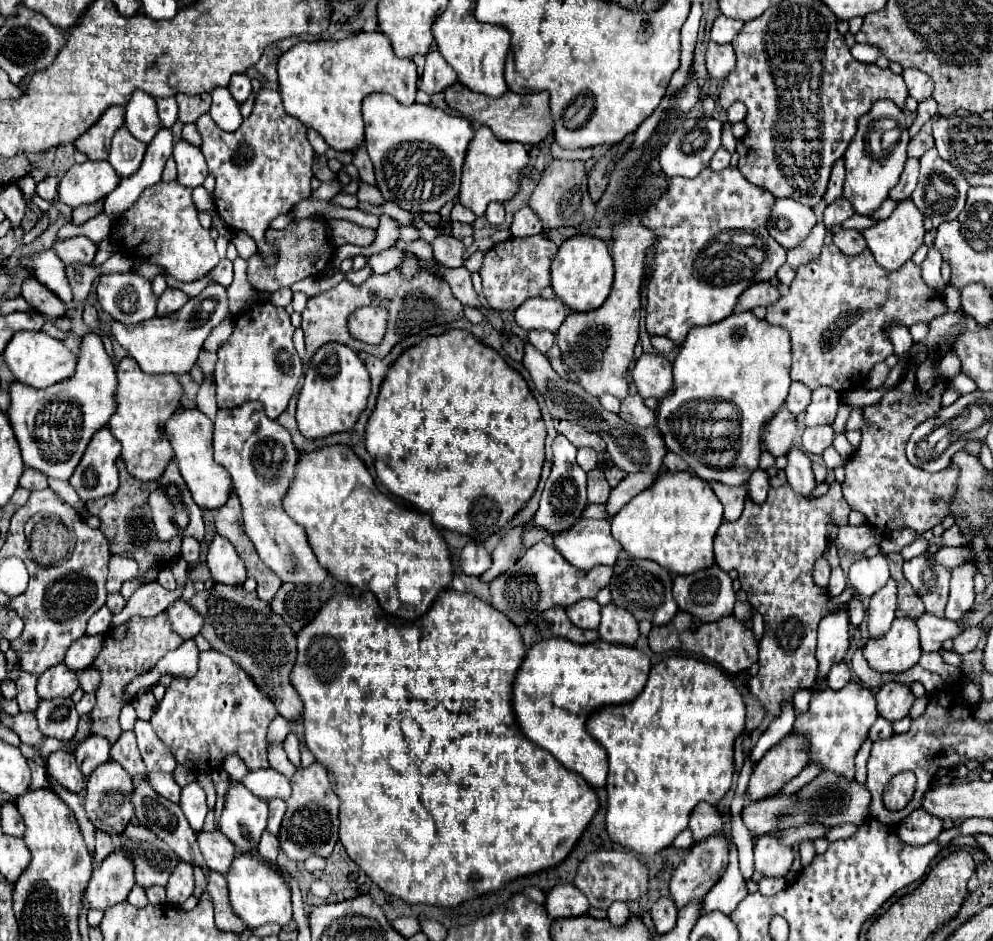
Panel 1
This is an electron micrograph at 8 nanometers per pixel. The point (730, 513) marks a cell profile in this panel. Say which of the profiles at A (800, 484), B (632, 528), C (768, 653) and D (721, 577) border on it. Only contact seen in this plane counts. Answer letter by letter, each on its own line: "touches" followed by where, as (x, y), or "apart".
A: apart
B: touches (717, 499)
C: touches (741, 512)
D: apart

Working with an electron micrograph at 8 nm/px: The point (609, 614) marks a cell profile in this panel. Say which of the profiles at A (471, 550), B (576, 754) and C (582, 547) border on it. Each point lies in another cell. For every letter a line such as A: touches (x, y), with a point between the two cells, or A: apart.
A: apart
B: touches (616, 643)
C: apart

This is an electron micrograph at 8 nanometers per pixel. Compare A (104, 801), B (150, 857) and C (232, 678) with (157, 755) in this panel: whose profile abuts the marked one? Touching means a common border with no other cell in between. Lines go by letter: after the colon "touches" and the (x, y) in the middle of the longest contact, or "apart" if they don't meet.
A: apart
B: apart
C: touches (162, 742)

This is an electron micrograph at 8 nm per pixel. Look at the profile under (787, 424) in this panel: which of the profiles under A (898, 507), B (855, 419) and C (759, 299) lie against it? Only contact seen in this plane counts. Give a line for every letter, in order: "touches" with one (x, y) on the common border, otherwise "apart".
A: apart
B: apart
C: apart

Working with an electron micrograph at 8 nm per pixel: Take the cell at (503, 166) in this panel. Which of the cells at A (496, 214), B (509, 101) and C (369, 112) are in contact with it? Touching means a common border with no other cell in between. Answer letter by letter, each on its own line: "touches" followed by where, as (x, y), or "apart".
A: touches (490, 203)
B: touches (502, 139)
C: touches (463, 162)

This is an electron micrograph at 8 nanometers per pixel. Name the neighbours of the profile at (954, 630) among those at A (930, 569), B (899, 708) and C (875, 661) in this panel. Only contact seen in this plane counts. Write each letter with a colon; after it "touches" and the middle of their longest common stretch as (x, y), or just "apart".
A: touches (934, 615)
B: apart
C: touches (919, 635)

